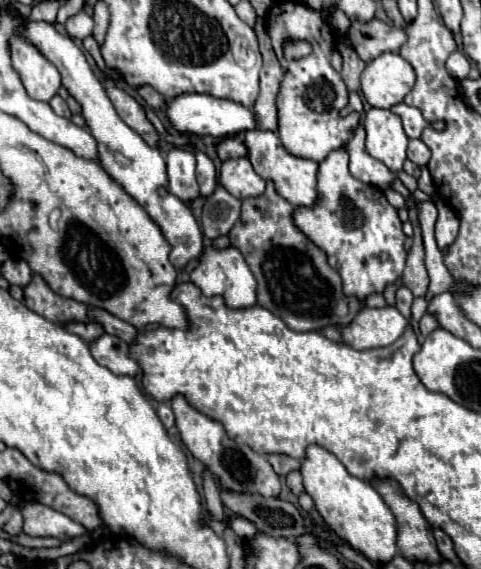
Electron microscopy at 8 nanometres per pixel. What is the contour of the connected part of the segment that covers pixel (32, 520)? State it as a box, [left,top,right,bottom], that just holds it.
[20,502,86,542]

